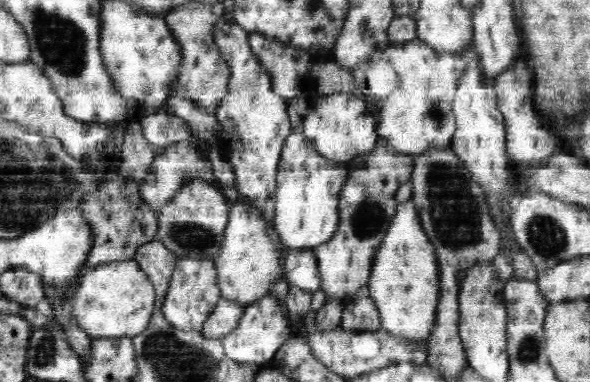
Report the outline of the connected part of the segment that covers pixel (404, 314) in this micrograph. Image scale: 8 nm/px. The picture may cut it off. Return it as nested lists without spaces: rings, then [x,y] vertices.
[[[412,200],[398,203],[396,216],[376,250],[368,287],[363,293],[375,302],[380,327],[409,341],[421,340],[428,347],[439,299],[439,273],[434,247],[423,229],[415,204]]]

